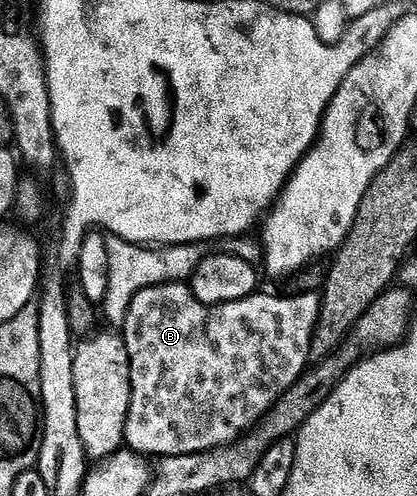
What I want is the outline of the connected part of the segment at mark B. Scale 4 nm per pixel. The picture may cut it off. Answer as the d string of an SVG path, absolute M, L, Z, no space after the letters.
M165 283L141 288L125 317L123 336L129 352L134 392L127 415L125 445L132 452L153 459L226 449L241 440L282 395L301 380L307 369L305 364L311 361L313 338L321 320L322 298L313 293L272 297L257 291L235 302L204 305L188 284L161 284Z

